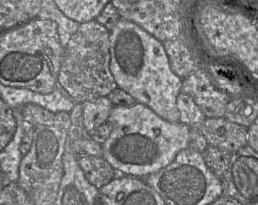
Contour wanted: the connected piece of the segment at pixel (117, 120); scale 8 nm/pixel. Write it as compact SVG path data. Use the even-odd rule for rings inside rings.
M136 102L131 106L114 106L108 121L111 134L103 143L103 158L120 175L146 178L171 164L176 155L190 146L191 127L179 122L169 122L158 116L148 106Z

